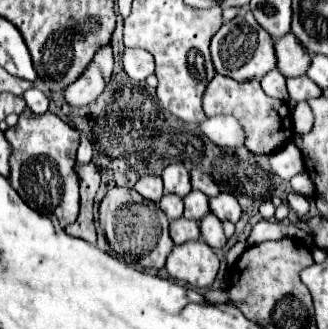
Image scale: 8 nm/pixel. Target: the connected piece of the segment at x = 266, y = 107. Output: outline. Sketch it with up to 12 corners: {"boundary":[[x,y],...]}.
{"boundary":[[216,74],[206,116],[232,114],[246,148],[272,154],[292,136],[288,106],[258,80]]}

